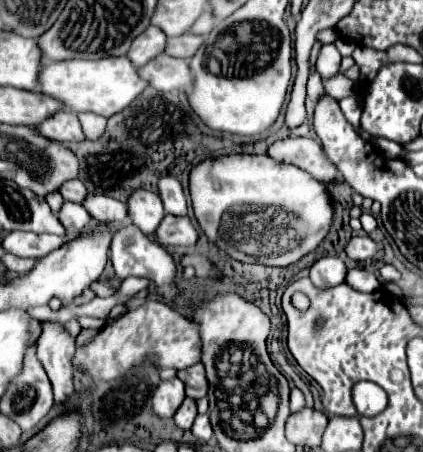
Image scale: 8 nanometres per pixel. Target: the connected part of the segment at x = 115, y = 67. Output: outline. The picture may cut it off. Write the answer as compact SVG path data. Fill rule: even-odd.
M104 57L104 59L66 59L66 61L52 61L44 63L38 73L40 93L60 99L64 109L74 113L92 111L102 117L112 117L116 111L122 111L148 87L144 79L140 79L138 71L126 57Z

